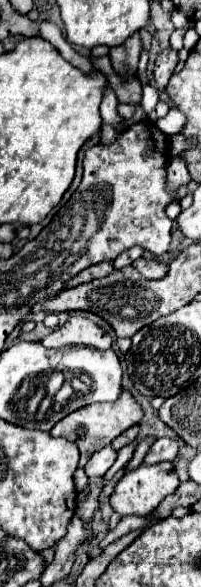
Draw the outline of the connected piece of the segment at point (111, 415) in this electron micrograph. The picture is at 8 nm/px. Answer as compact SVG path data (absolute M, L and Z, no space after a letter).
M122 390L120 398L116 402L96 402L96 404L88 404L72 414L68 414L66 418L62 418L52 430L52 436L62 436L70 442L76 442L76 446L80 448L80 468L84 468L84 464L88 462L88 458L98 452L100 448L108 446L116 436L120 436L124 430L128 430L130 426L140 424L144 418L144 410L142 406L136 402L136 398L128 392Z

